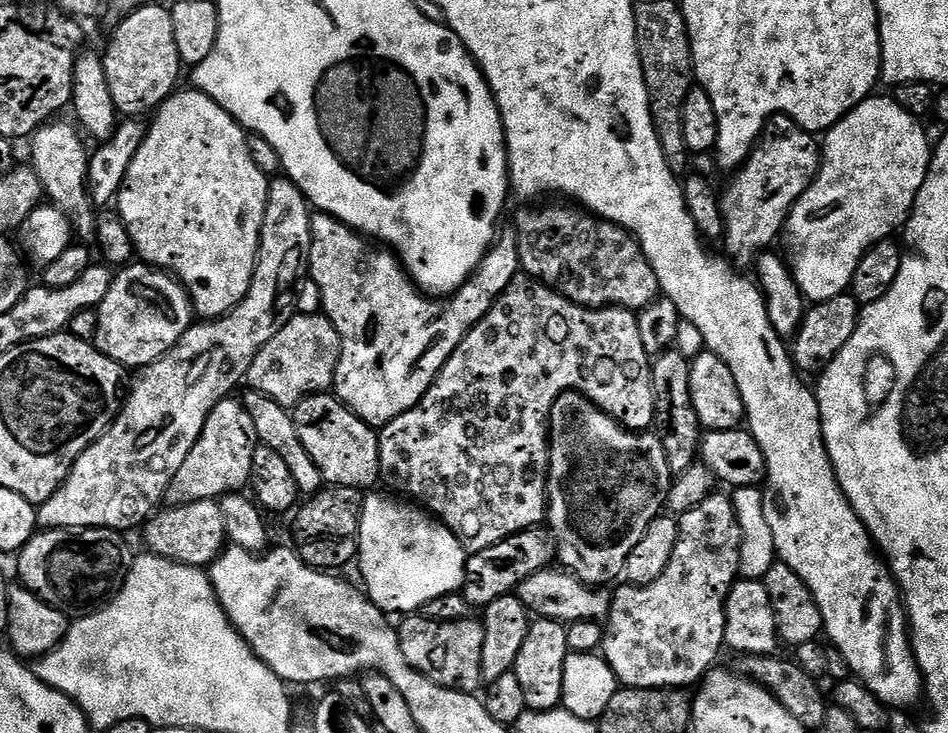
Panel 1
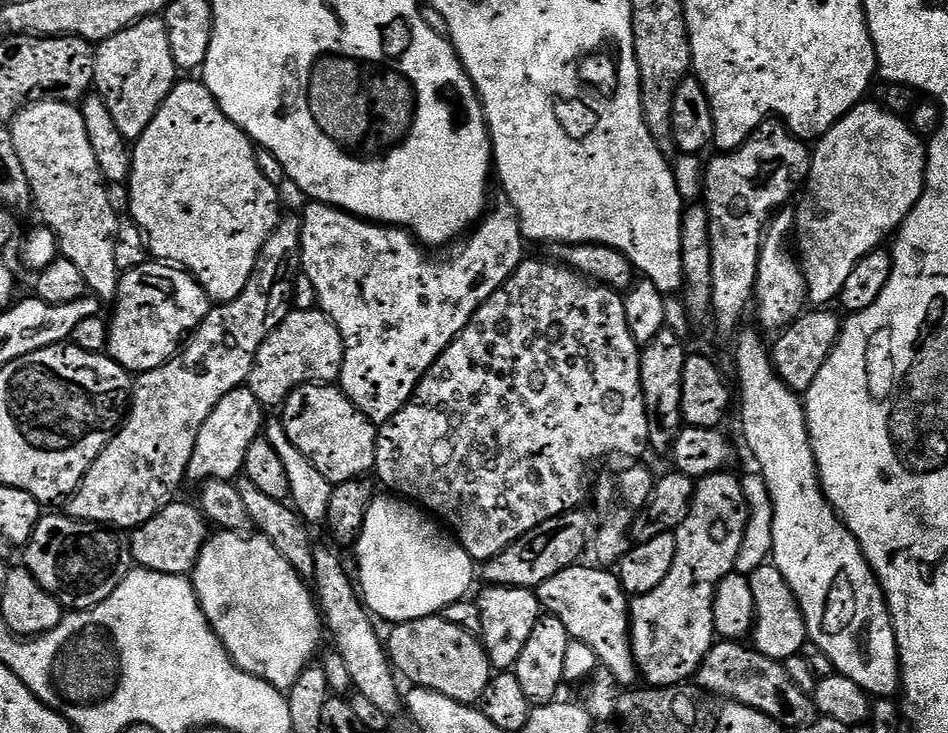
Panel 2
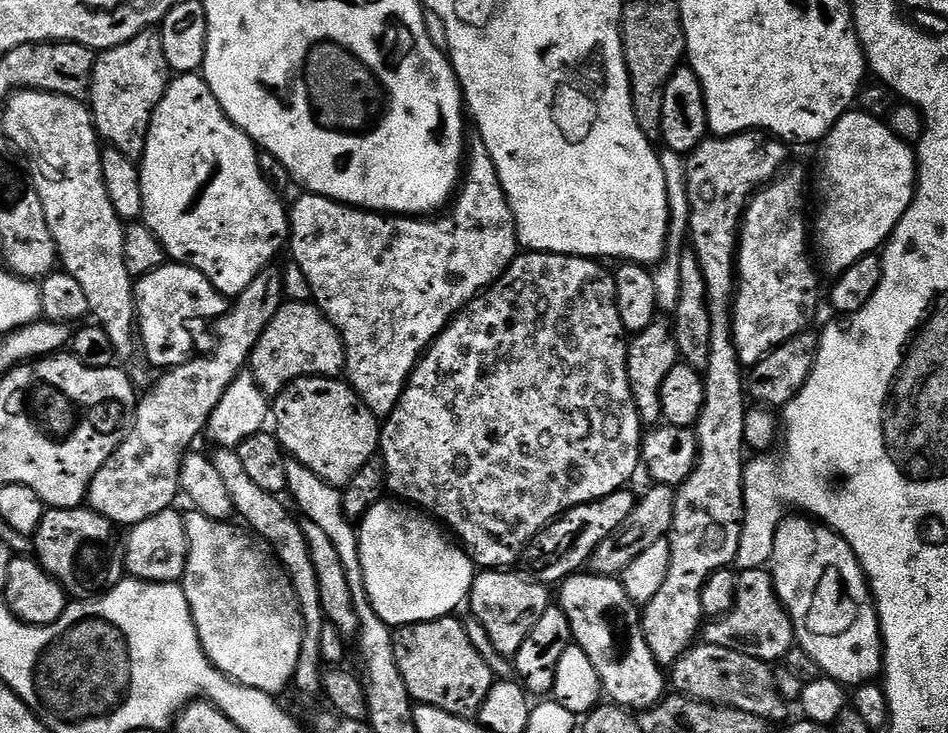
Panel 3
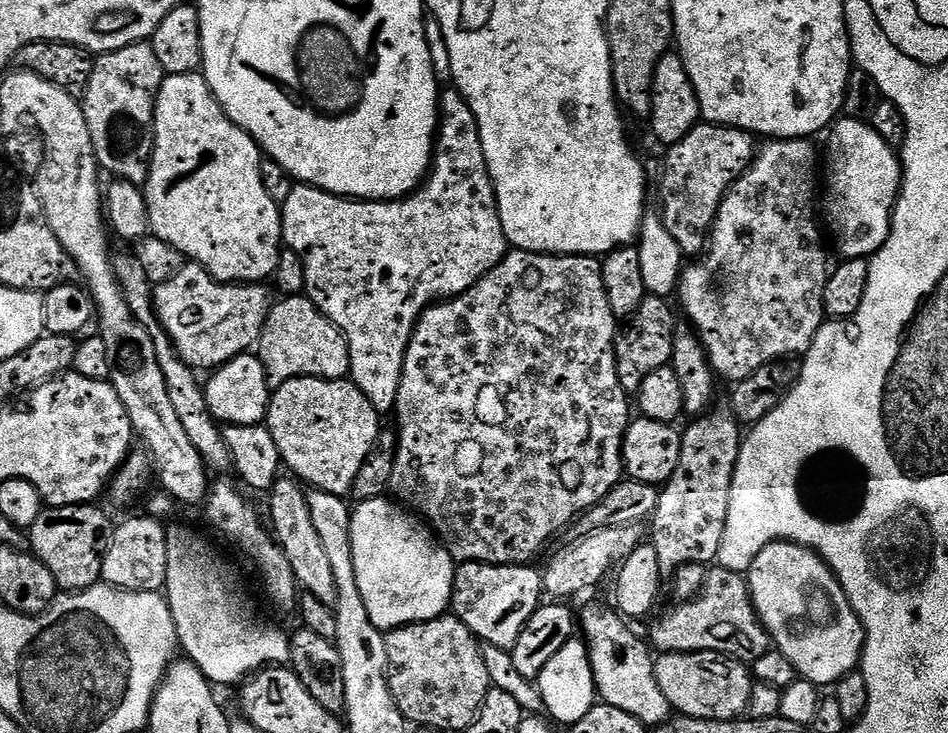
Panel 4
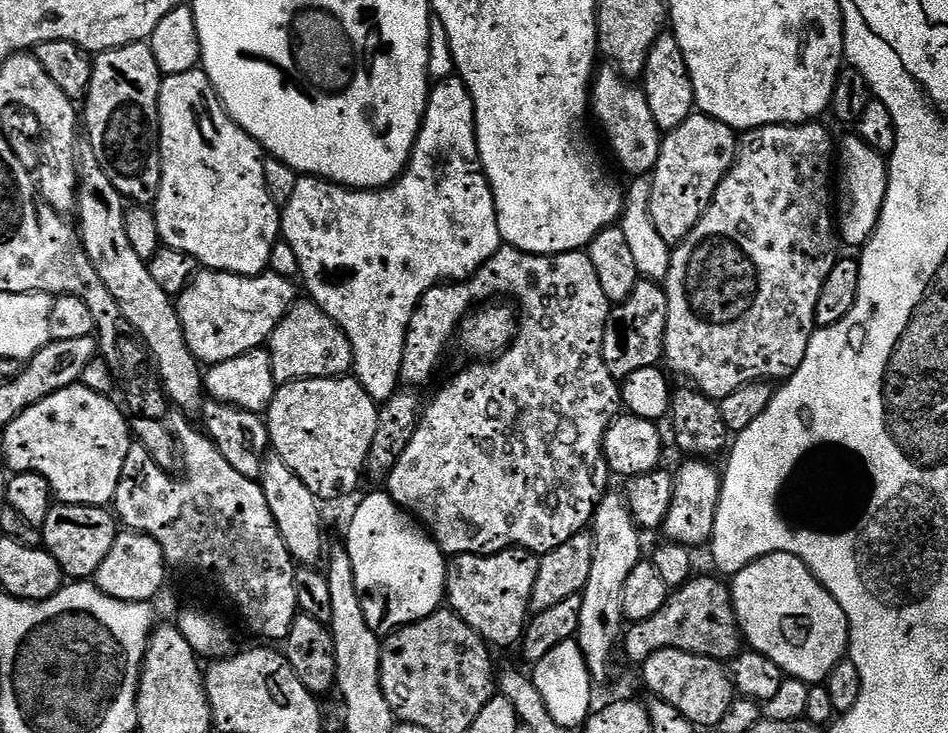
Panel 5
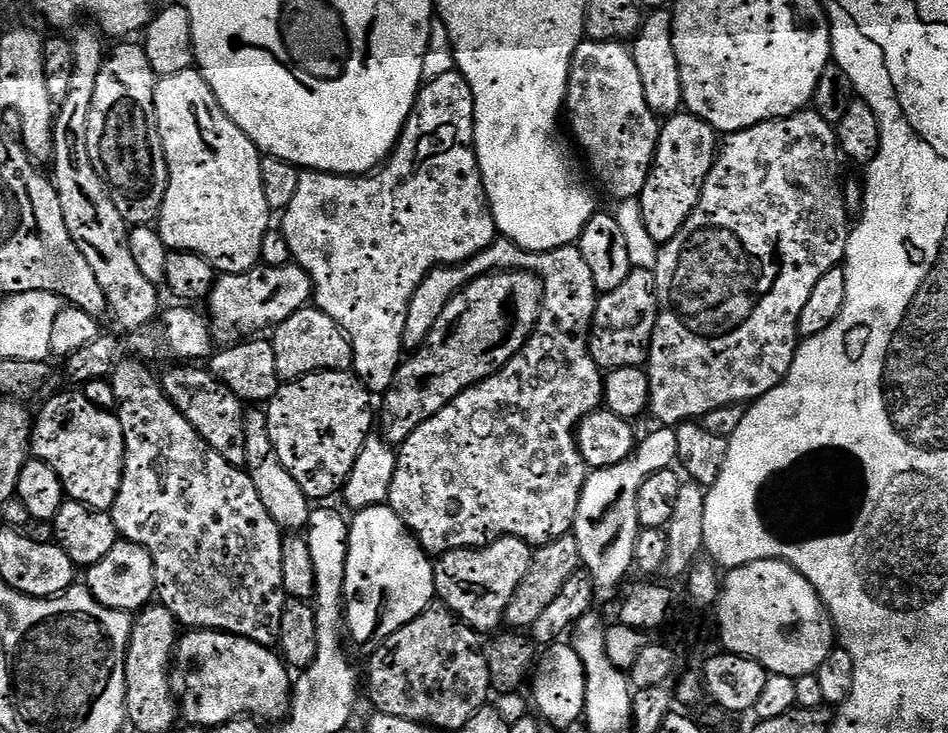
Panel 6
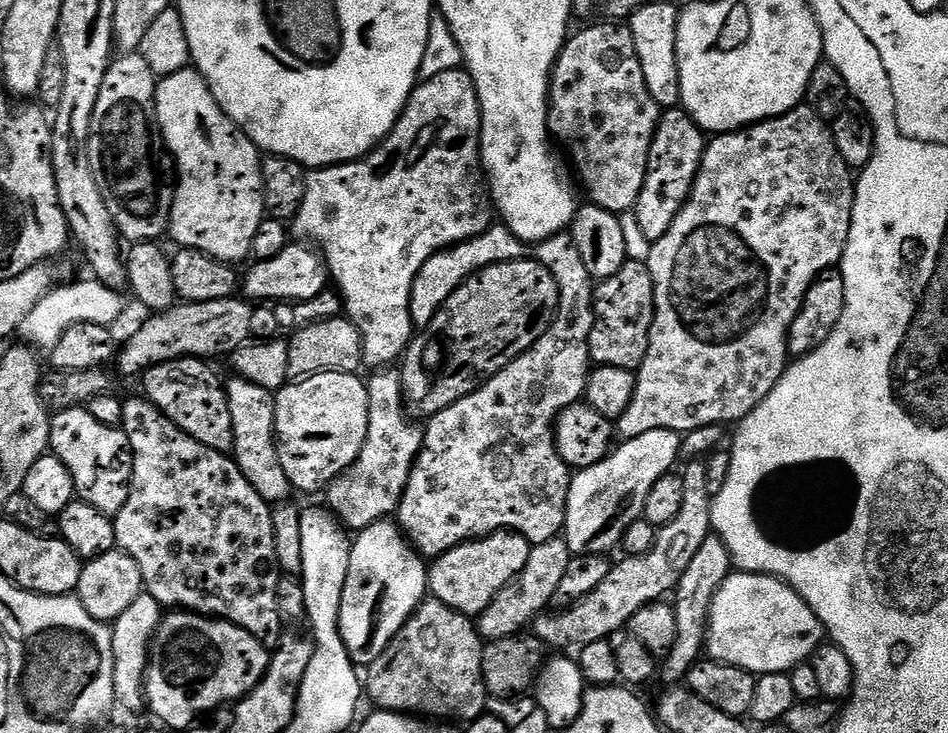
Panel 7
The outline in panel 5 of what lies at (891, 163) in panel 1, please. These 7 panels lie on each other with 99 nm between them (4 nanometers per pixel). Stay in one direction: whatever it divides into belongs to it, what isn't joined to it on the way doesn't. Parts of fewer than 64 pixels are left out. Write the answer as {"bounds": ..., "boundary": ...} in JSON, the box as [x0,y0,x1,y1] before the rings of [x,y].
{"bounds":[834,134,888,246],"boundary":[[[851,134],[844,140],[844,145],[838,148],[838,195],[834,200],[834,215],[838,225],[838,236],[848,244],[863,246],[876,232],[876,227],[882,214],[882,206],[886,202],[888,189],[888,165],[885,157],[872,149],[866,141],[856,134]]]}

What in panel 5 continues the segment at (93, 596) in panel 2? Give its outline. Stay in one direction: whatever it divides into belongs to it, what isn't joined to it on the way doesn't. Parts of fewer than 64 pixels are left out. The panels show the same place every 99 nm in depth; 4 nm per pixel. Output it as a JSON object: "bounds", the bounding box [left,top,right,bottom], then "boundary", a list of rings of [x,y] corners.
{"bounds":[42,503,117,582],"boundary":[[[57,503],[50,514],[46,514],[42,547],[51,554],[54,562],[58,562],[65,577],[84,582],[95,577],[98,566],[102,566],[106,554],[110,554],[110,546],[114,546],[117,535],[117,517],[107,507],[91,508],[85,504]]]}

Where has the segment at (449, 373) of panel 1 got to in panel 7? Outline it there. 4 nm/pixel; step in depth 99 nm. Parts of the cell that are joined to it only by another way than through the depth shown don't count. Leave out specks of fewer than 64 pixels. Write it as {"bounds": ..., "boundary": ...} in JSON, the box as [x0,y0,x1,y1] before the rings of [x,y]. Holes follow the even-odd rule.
{"bounds":[398,222,596,558],"boundary":[[[496,222],[474,238],[445,248],[443,252],[435,252],[422,266],[422,270],[418,270],[410,290],[410,318],[413,325],[417,329],[426,327],[434,314],[438,314],[441,306],[451,298],[454,290],[458,290],[458,286],[462,286],[474,270],[489,268],[491,264],[501,264],[507,260],[523,260],[529,255],[528,248],[529,245],[518,239],[503,223]],[[570,234],[552,236],[548,240],[542,240],[531,245],[531,259],[537,260],[542,266],[554,274],[556,284],[560,288],[560,305],[556,311],[556,316],[552,320],[552,325],[546,330],[538,342],[530,350],[526,350],[514,362],[510,362],[496,376],[485,380],[476,392],[470,393],[466,398],[462,398],[457,404],[452,404],[446,410],[442,410],[438,415],[427,421],[424,428],[424,447],[416,455],[414,466],[410,470],[410,478],[406,482],[406,490],[400,499],[398,509],[398,527],[405,537],[410,541],[413,548],[424,558],[435,558],[444,552],[449,552],[452,548],[457,548],[460,544],[466,544],[470,540],[478,540],[481,536],[491,536],[493,532],[516,532],[520,536],[525,536],[531,545],[541,544],[547,540],[557,539],[563,533],[564,519],[566,518],[566,506],[568,505],[568,491],[572,485],[573,473],[556,449],[556,433],[554,425],[556,419],[571,404],[581,403],[584,391],[588,385],[588,374],[590,371],[590,357],[588,354],[588,339],[592,333],[592,324],[596,321],[596,309],[594,307],[594,281],[590,270],[586,270],[586,262],[582,262],[582,254],[578,254],[578,246]]]}

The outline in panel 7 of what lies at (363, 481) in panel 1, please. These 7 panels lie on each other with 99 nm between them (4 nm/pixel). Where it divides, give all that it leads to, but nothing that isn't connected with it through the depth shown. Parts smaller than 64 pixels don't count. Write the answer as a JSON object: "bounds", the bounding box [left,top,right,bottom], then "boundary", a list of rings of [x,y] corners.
{"bounds":[276,372,368,492],"boundary":[[[319,372],[313,376],[285,383],[276,397],[276,449],[290,478],[293,489],[299,492],[316,492],[327,489],[335,476],[341,476],[356,461],[366,442],[368,429],[368,386],[359,375],[350,372]]]}

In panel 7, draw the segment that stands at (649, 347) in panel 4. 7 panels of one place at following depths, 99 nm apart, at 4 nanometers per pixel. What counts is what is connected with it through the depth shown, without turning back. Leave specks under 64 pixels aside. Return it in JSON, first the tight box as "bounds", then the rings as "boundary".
{"bounds":[588,260,656,369],"boundary":[[[628,260],[610,278],[599,281],[594,288],[596,321],[588,339],[589,357],[597,365],[618,366],[639,369],[650,346],[650,330],[656,313],[654,302],[654,278],[647,263],[642,260]]]}

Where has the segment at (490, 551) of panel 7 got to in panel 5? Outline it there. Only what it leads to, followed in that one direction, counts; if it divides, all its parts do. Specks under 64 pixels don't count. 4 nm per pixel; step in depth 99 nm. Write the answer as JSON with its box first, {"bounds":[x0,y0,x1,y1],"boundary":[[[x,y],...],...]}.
{"bounds":[447,548,540,648],"boundary":[[[508,548],[505,552],[495,552],[492,556],[453,556],[447,561],[447,607],[465,620],[489,645],[497,644],[500,648],[508,648],[511,644],[519,645],[530,619],[534,578],[538,578],[539,565],[540,556],[527,552],[525,548]]]}

